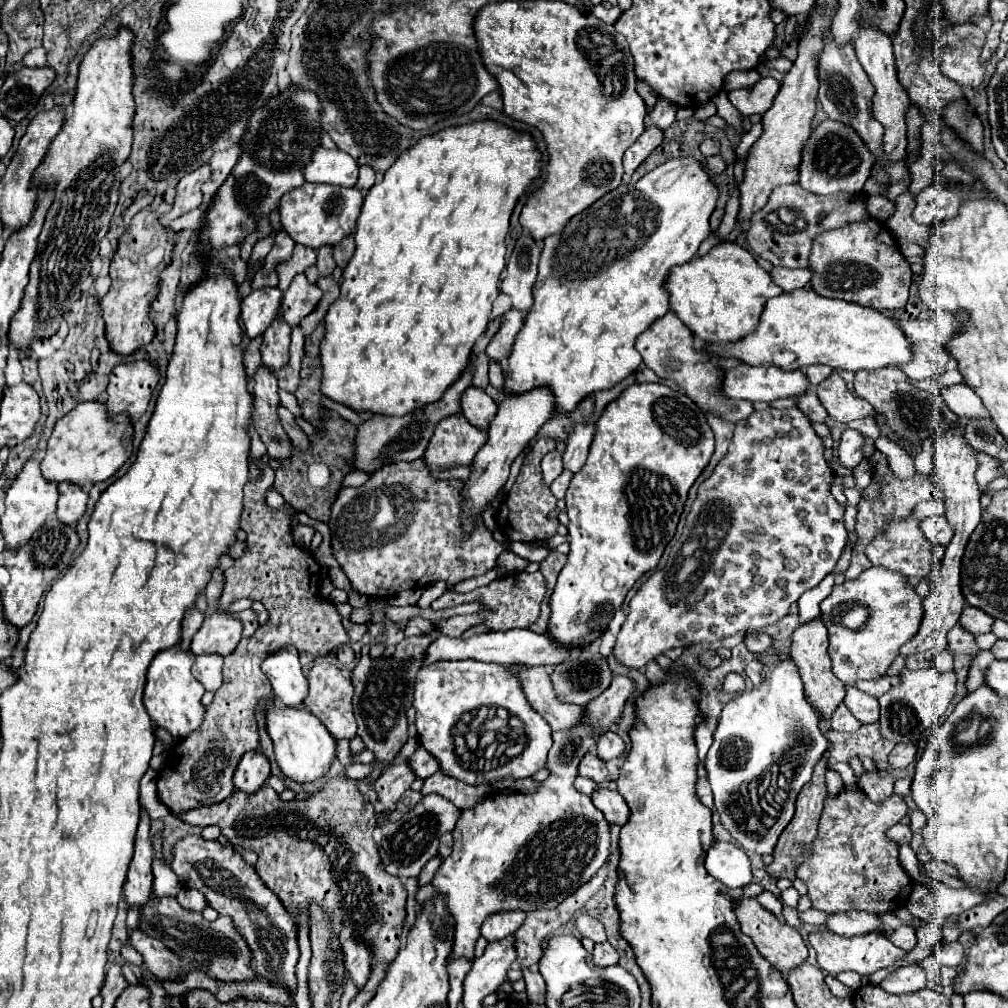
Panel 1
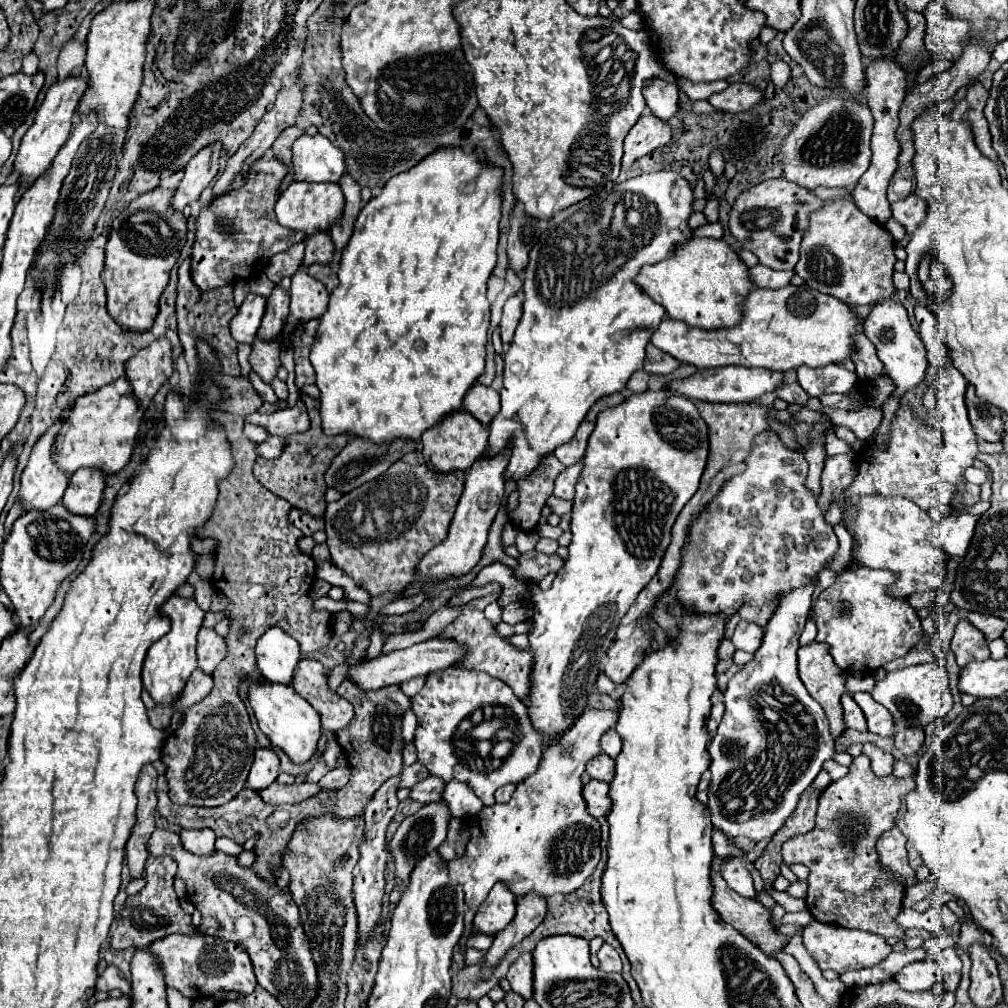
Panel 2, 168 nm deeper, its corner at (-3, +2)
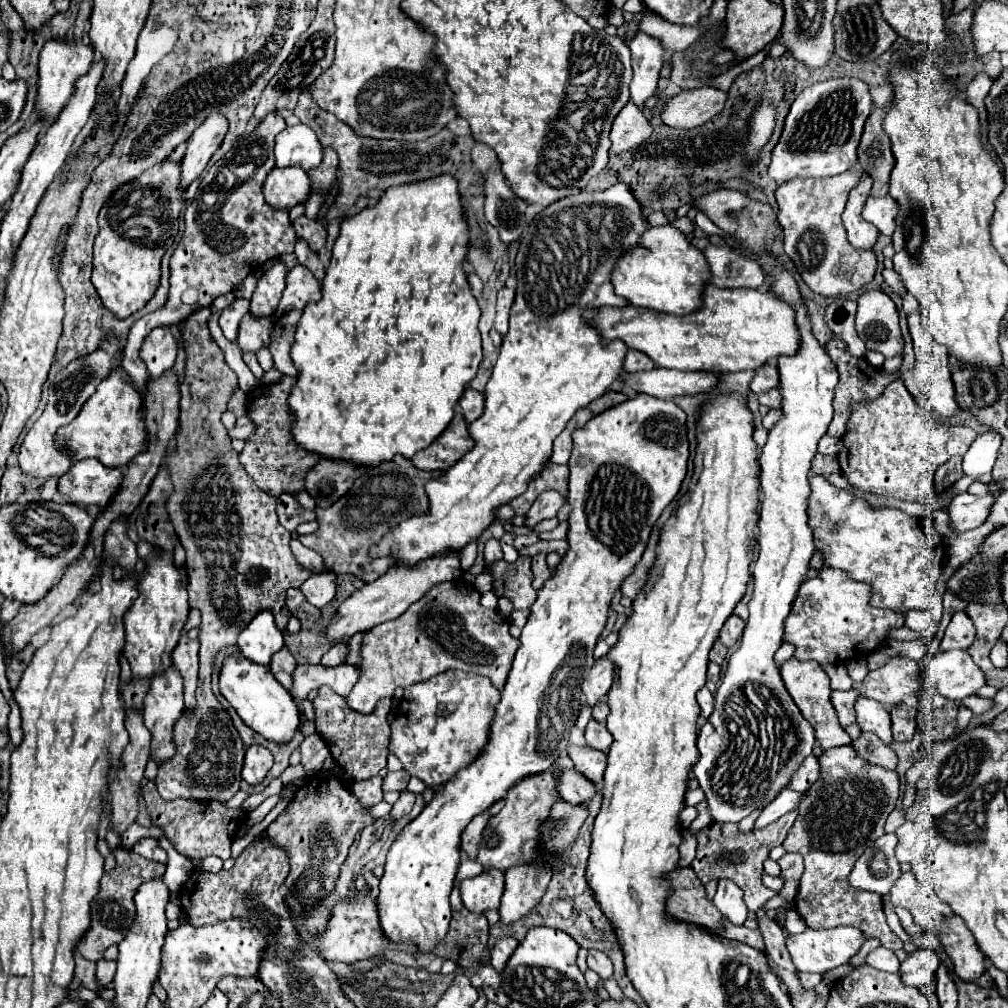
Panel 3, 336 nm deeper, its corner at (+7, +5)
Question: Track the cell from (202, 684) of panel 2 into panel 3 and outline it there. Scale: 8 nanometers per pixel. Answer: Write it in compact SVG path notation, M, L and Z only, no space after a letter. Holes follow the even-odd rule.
M174 667L166 671L166 675L158 675L158 679L150 681L148 695L144 697L144 725L152 731L152 759L162 765L172 759L176 753L174 741L172 741L172 729L174 723L182 717L184 713L184 693L182 693L182 677Z

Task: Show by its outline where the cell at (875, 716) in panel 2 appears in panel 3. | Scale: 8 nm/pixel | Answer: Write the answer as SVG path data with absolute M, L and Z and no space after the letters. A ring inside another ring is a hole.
M858 699L856 701L856 721L862 731L874 731L886 745L892 745L892 731L890 731L890 713L874 699Z

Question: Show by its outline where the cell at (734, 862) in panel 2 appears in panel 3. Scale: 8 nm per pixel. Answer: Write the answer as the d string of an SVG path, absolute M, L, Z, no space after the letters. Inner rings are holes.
M718 881L718 891L714 895L714 905L732 923L742 925L746 921L748 909L742 901L742 891L732 881Z

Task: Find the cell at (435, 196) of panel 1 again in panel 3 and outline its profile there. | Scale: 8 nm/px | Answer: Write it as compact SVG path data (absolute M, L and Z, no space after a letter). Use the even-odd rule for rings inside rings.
M440 175L420 183L392 187L382 195L382 199L374 207L368 207L342 223L340 237L334 243L332 261L322 281L322 299L316 303L308 303L304 307L302 317L296 325L294 345L290 349L290 357L294 361L294 367L298 369L296 383L288 397L288 407L296 417L290 435L294 443L298 443L298 447L314 451L324 459L342 459L356 467L376 467L378 463L394 459L394 455L410 459L416 451L426 449L450 425L456 401L466 391L466 385L474 379L478 365L482 361L482 345L478 331L480 307L470 291L466 273L462 269L462 263L466 259L466 247L468 247L468 225L462 215L458 183L450 175Z

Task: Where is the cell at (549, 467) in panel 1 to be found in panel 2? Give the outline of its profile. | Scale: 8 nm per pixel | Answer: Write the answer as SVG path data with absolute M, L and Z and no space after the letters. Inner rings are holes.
M584 420L584 422L578 426L576 436L574 436L570 442L558 446L558 448L554 450L554 456L556 456L564 466L570 466L572 462L578 462L578 460L584 456L584 450L586 450L586 444L588 444L588 436L592 434L592 430L594 430L594 424L588 422L588 420Z

